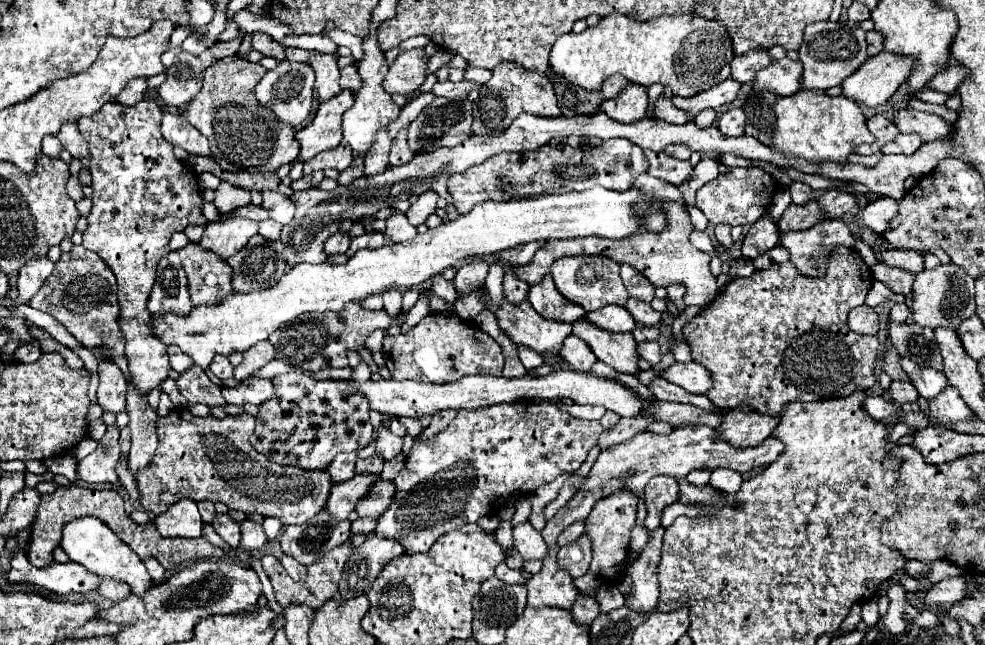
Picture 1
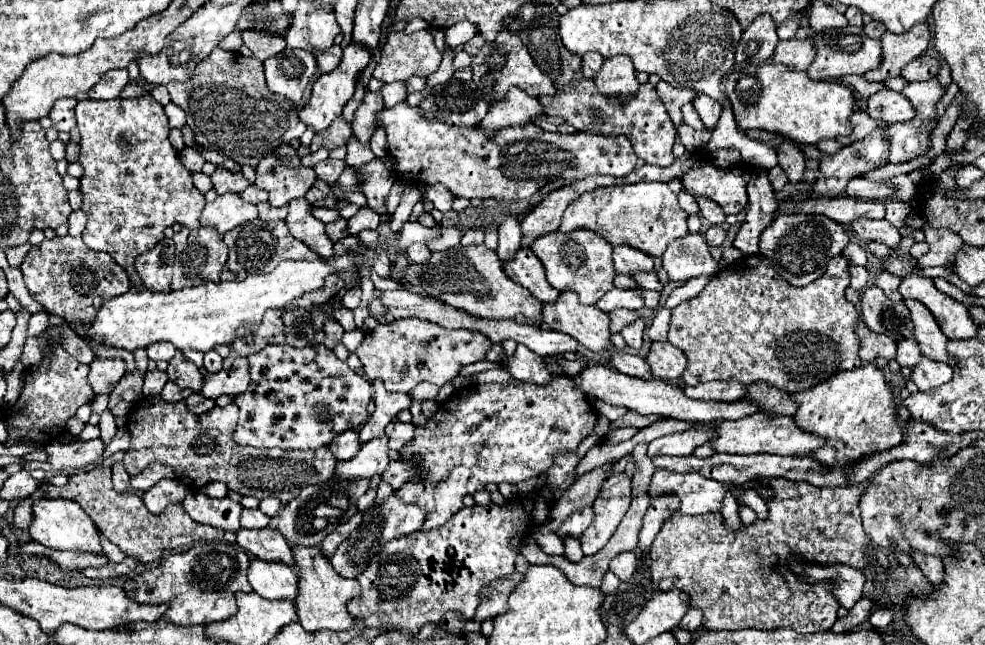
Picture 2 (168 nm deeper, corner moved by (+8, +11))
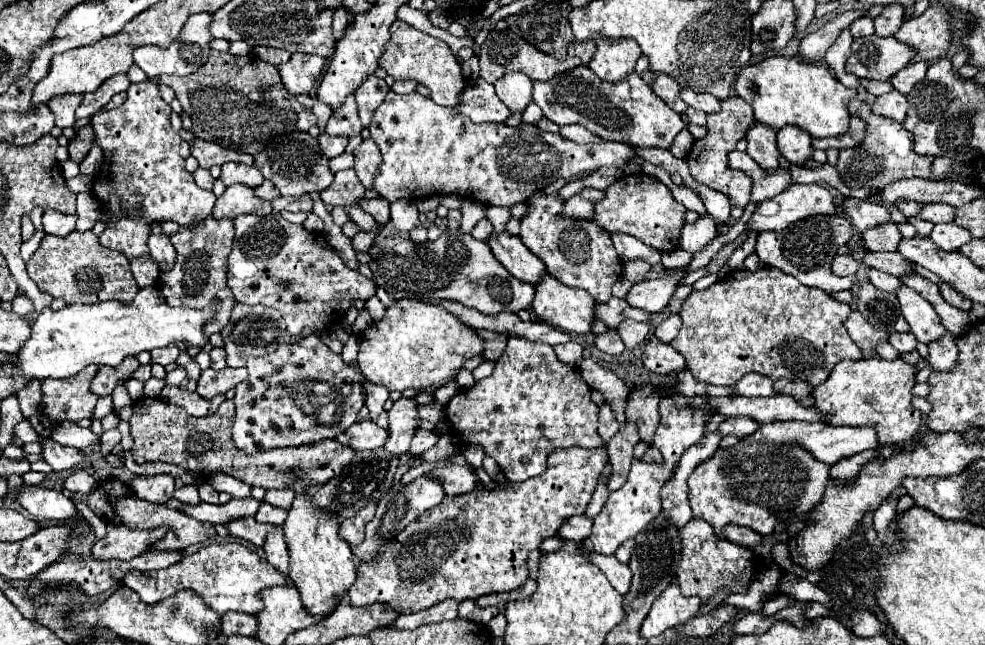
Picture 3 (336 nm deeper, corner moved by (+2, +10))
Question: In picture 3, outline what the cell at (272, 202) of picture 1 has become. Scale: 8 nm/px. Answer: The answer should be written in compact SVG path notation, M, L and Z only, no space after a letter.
M292 132L268 144L258 156L254 156L254 164L266 180L274 182L282 196L300 198L304 194L322 192L332 184L334 178L334 174L328 170L326 156L322 156L318 148L318 140L312 138L308 132Z

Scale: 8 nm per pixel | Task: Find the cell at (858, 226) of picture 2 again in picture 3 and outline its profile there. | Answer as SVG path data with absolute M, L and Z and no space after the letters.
M846 198L846 202L842 204L842 210L846 212L852 226L860 234L864 234L870 228L890 222L890 212L882 204L876 204L876 202L862 202L854 198Z

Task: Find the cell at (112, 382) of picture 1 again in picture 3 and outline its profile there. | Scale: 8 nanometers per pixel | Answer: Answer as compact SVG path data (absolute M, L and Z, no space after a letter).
M126 358L122 364L110 368L110 366L100 366L96 378L90 384L90 390L98 396L112 396L114 388L132 378L132 372L140 366L136 358Z

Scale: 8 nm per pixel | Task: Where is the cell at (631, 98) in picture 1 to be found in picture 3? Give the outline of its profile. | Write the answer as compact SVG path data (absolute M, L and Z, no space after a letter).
M596 42L596 54L590 62L594 74L604 82L620 82L634 72L636 60L642 56L636 42Z

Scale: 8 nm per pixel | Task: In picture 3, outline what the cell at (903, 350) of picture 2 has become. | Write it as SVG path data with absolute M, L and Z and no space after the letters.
M894 332L894 334L890 334L890 344L892 344L900 354L904 354L904 352L916 350L918 340L914 338L914 334L898 334L898 332Z

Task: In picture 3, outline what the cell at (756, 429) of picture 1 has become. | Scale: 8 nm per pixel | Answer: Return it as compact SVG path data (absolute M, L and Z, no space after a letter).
M776 380L774 382L774 390L778 394L788 394L792 396L798 404L802 406L812 406L814 404L814 398L810 396L810 390L812 386L806 386L804 382L794 382L794 380Z

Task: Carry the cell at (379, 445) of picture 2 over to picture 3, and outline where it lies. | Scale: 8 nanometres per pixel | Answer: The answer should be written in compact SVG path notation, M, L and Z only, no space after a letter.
M400 398L394 402L390 416L390 434L384 442L384 450L392 456L400 456L408 452L410 438L414 436L414 430L418 428L418 414L416 414L416 402L412 398Z

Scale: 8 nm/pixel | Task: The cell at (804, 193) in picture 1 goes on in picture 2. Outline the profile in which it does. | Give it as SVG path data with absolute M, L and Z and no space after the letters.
M788 139L784 141L784 145L780 145L780 149L776 149L778 155L778 165L784 169L784 173L788 175L788 181L800 181L806 169L806 159L804 153L800 153L800 149L796 149L796 141Z

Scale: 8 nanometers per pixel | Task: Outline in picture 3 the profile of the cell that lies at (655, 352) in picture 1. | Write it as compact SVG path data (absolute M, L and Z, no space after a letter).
M624 320L620 326L618 326L618 334L622 338L622 342L626 344L628 350L634 350L638 348L646 336L650 332L650 324L648 322L636 322L636 320Z

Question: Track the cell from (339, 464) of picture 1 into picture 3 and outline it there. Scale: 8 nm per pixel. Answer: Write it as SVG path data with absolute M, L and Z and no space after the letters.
M364 420L364 422L356 422L354 426L344 430L342 434L338 434L336 440L342 446L352 448L354 452L362 452L362 450L376 450L376 448L380 448L382 442L386 440L386 434L388 434L388 430L380 428L376 422Z

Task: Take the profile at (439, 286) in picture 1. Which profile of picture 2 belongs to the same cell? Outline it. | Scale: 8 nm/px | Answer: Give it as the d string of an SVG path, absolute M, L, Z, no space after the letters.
M410 245L408 247L408 259L410 261L428 261L430 251L426 245Z

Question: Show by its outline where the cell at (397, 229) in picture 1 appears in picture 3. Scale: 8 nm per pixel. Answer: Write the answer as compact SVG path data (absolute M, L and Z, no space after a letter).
M364 140L356 150L354 150L354 170L360 178L360 182L364 184L366 190L374 190L374 176L378 174L380 166L382 166L382 154L378 150L378 146L372 140Z

